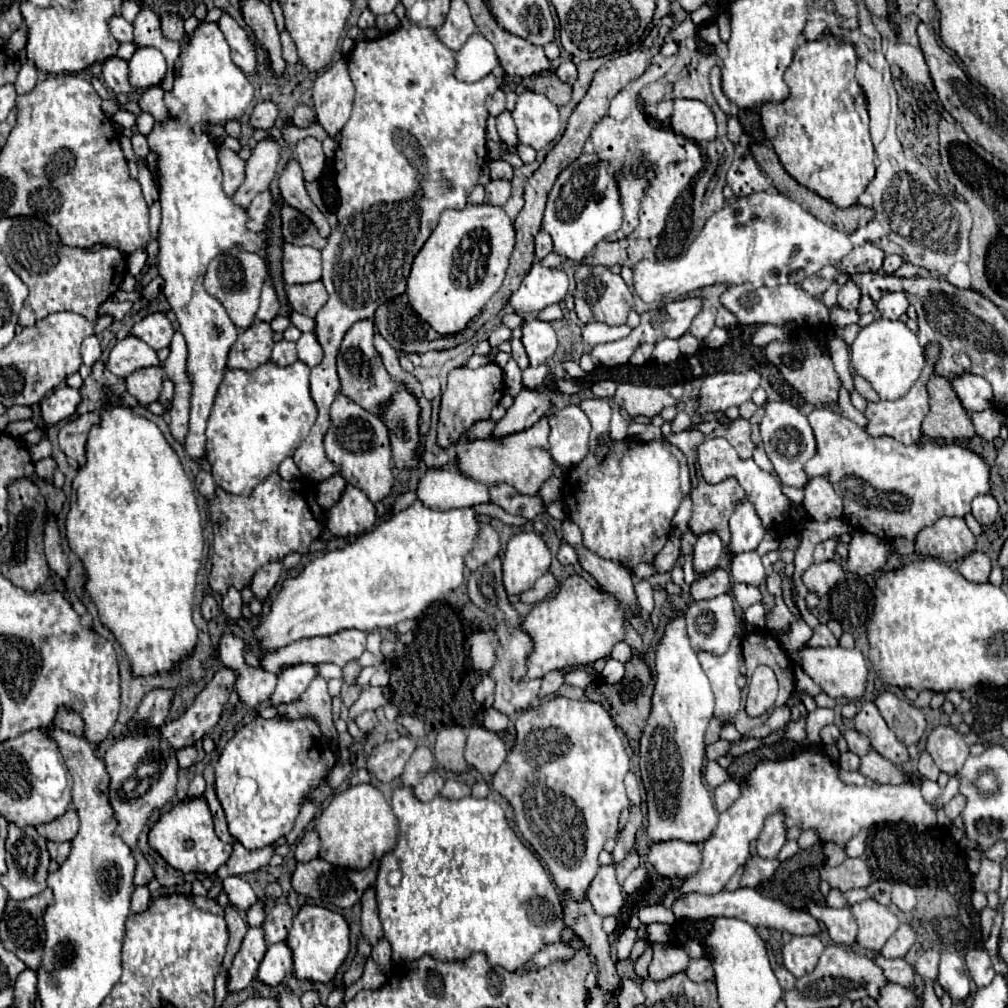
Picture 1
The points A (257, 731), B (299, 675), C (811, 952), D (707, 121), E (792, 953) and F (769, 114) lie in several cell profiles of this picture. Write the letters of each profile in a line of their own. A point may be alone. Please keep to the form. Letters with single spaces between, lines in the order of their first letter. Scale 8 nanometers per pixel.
A
B
C E
D
F

